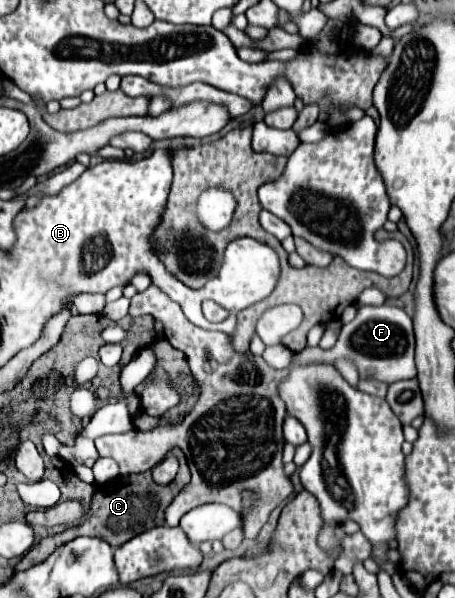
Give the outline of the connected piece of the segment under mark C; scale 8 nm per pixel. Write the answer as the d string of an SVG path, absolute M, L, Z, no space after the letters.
M173 449L173 455L179 457L181 467L179 467L179 475L175 477L173 483L169 485L157 485L153 481L149 481L149 471L141 473L141 475L125 475L125 477L117 477L111 483L99 485L95 495L93 495L93 503L89 509L89 519L85 523L81 523L81 527L69 527L59 535L47 537L43 539L39 545L35 545L29 551L29 567L45 561L59 545L79 537L79 535L89 535L89 537L101 537L105 539L111 547L121 547L123 543L127 543L129 539L137 537L143 531L149 531L153 527L161 527L165 525L165 509L171 505L173 497L189 483L191 475L189 475L189 467L185 461L185 455L181 453L181 449Z

